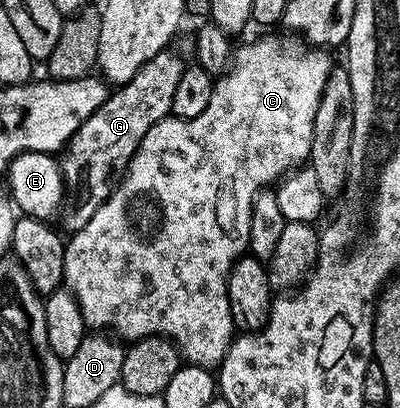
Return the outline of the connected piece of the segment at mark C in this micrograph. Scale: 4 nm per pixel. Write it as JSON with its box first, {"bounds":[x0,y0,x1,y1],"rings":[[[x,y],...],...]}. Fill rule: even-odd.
{"bounds":[64,32,332,368],"rings":[[[270,32],[267,38],[262,38],[259,42],[250,42],[247,46],[242,46],[233,51],[232,61],[225,74],[221,75],[215,81],[214,91],[212,92],[212,100],[208,100],[208,108],[204,108],[204,112],[200,112],[200,116],[195,118],[175,118],[167,116],[159,120],[156,124],[152,124],[152,128],[148,128],[148,132],[144,136],[144,140],[140,140],[140,148],[136,148],[136,152],[132,156],[132,160],[124,168],[124,173],[119,177],[114,190],[110,194],[110,198],[104,204],[100,204],[100,208],[96,208],[96,216],[92,216],[92,220],[88,220],[88,224],[84,224],[84,228],[73,231],[69,235],[66,242],[66,251],[64,252],[64,286],[73,294],[74,299],[80,304],[80,312],[84,316],[87,327],[94,332],[113,332],[119,339],[122,340],[137,340],[140,338],[147,338],[153,334],[161,334],[162,337],[170,339],[175,346],[178,347],[179,355],[189,365],[205,366],[207,368],[217,368],[222,365],[224,356],[228,352],[231,342],[236,337],[236,327],[232,320],[232,308],[228,308],[228,276],[230,269],[234,267],[235,262],[247,253],[250,244],[250,221],[252,220],[252,206],[254,204],[254,197],[258,195],[260,190],[273,187],[275,183],[286,177],[291,170],[301,167],[303,163],[310,157],[310,149],[312,148],[312,124],[316,120],[316,108],[320,108],[320,96],[324,96],[324,84],[328,84],[328,76],[332,69],[332,61],[325,49],[315,48],[307,44],[301,37],[286,36],[290,38],[281,38],[280,35],[274,34],[278,32]]]}

